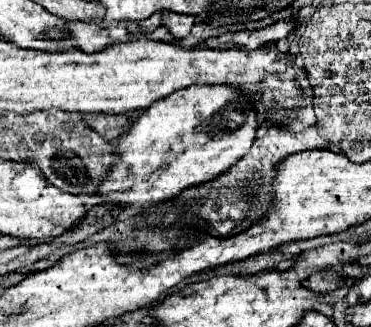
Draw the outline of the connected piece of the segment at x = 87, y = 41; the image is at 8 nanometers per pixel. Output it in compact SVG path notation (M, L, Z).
M68 22L66 30L76 40L76 46L84 52L100 52L106 46L112 44L112 38L108 36L108 30L94 24L94 22Z

